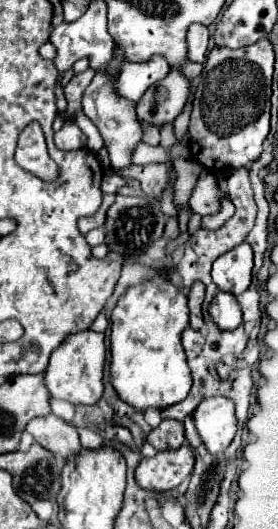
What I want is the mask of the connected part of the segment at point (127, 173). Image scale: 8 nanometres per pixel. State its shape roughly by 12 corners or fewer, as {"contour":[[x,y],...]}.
{"contour":[[129,165],[117,175],[141,181],[147,195],[159,197],[169,183],[169,165]]}

